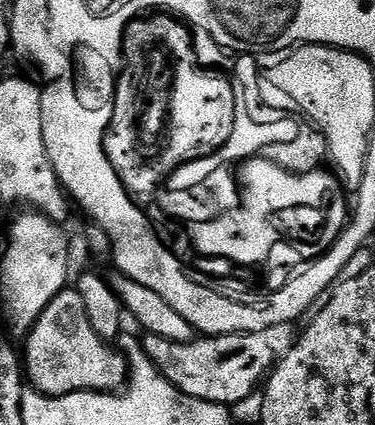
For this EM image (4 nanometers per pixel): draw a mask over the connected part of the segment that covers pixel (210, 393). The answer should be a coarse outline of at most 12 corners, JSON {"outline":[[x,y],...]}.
{"outline":[[294,324],[144,336],[143,353],[182,396],[228,407],[264,384]]}

